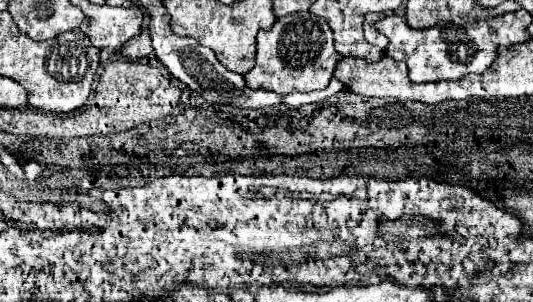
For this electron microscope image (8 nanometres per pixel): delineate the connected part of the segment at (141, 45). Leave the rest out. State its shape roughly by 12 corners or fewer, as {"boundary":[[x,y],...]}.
{"boundary":[[148,17],[142,33],[122,47],[122,55],[138,59],[150,55]]}

